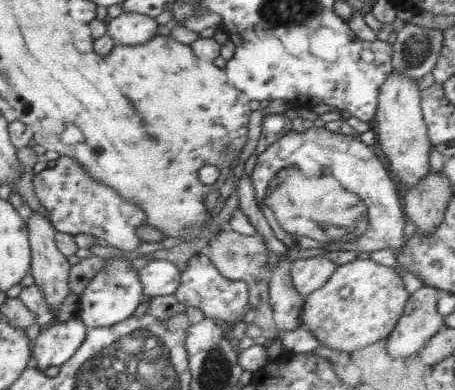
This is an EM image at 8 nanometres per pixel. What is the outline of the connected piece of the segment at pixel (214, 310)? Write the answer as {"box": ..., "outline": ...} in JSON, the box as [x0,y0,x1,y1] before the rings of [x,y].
{"box":[173,252,251,331],"outline":[[[205,252],[194,255],[181,273],[181,282],[173,294],[184,307],[200,309],[205,316],[223,323],[227,331],[232,331],[234,324],[244,319],[251,311],[247,284],[222,276]]]}

